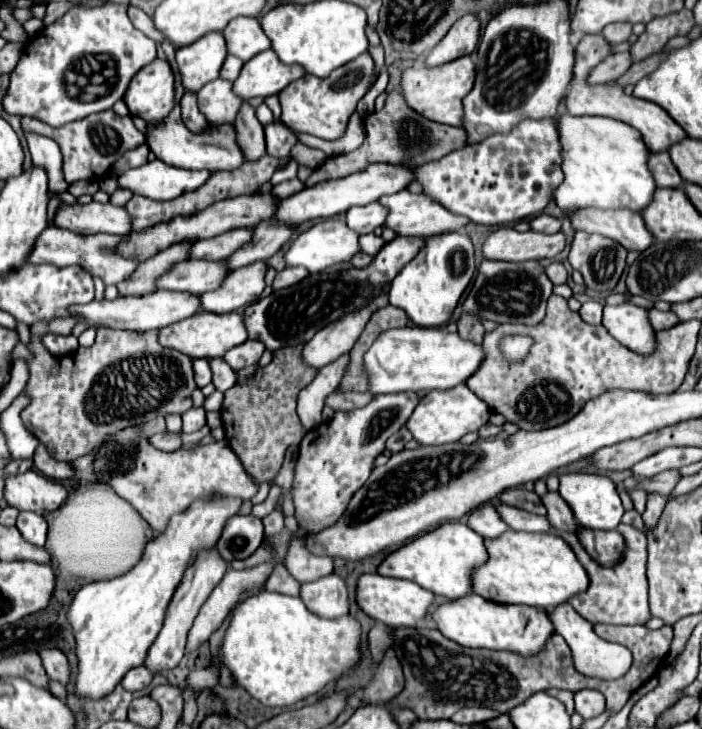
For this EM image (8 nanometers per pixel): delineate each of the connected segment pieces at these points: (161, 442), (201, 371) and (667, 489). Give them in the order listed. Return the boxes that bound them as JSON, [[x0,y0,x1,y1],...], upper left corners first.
[[150,432,182,452],[192,358,212,388],[638,470,680,498]]

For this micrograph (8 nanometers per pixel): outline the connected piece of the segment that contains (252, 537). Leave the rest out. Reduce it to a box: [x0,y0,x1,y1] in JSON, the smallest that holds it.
[218,516,264,562]

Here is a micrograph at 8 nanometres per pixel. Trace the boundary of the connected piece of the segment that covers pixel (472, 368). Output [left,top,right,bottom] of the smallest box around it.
[364,328,484,392]

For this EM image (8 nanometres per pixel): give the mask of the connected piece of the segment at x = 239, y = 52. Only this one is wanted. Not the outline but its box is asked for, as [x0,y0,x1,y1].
[222,18,270,62]

